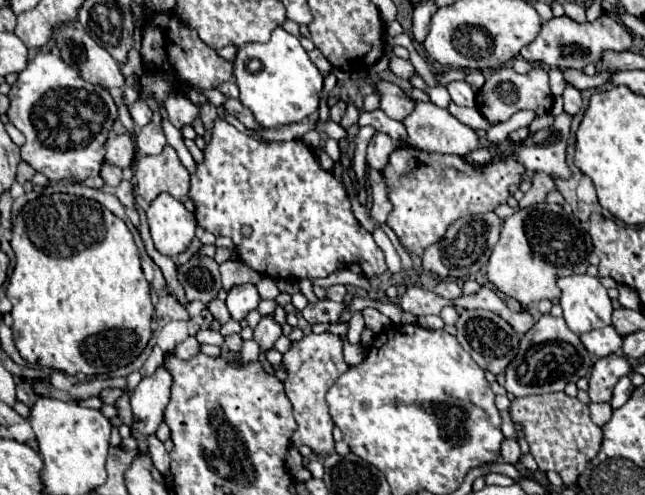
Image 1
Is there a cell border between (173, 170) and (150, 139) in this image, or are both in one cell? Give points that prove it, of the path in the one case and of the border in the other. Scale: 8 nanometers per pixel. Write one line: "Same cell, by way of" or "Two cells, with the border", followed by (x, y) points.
Two cells, with the border (139, 154), (149, 156), (159, 155), (160, 153), (162, 153), (162, 149), (164, 149), (164, 147), (167, 144)

